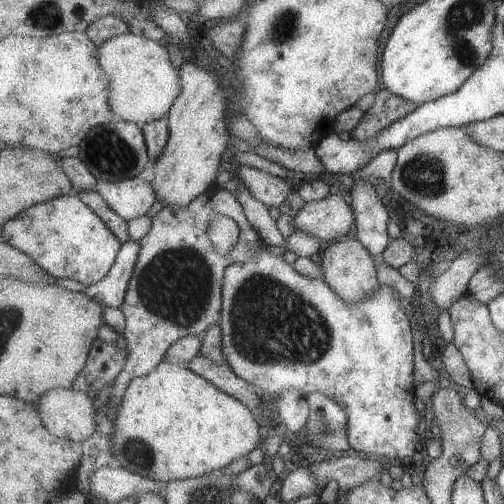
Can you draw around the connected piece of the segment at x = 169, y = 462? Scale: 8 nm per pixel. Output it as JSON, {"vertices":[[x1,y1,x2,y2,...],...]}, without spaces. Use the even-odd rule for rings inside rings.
{"vertices":[[165,360,151,374,134,378,129,384,125,400,117,410,113,451,121,467,170,483,199,478,214,470,226,470,233,460,247,457,255,448,262,447,265,435,259,418,243,402,183,364]]}

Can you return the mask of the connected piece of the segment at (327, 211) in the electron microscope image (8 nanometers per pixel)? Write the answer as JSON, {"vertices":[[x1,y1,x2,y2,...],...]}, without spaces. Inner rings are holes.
{"vertices":[[336,195,306,203,295,216,297,230,315,236,324,245,352,235,355,222,355,210]]}

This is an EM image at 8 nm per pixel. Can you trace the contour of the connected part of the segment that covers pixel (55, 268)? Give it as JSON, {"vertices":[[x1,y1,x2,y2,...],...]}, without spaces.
{"vertices":[[63,195,37,203,2,225,4,238,55,278,94,285,113,268,123,243,91,206,78,195]]}

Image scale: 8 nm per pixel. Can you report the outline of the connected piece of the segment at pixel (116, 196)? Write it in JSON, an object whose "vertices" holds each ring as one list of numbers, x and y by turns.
{"vertices":[[139,177,119,181,100,180,97,191,105,197,111,208,127,221,145,216,157,200,156,188,152,182]]}

